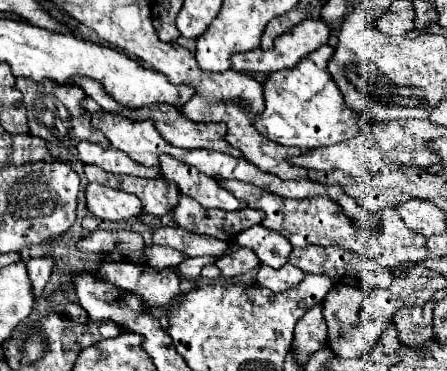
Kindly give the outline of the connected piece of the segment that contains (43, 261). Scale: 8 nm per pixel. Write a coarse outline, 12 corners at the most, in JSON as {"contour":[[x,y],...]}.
{"contour":[[46,254],[28,260],[28,276],[34,296],[40,296],[50,272],[54,256]]}

